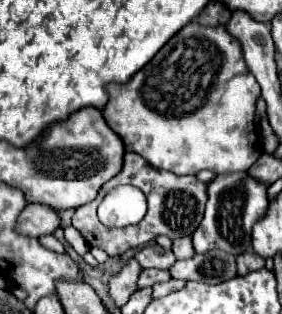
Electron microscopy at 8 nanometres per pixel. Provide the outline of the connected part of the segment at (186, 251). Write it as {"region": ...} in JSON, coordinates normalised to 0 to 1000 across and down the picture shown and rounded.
{"region":[[[649,752],[635,764],[613,764],[613,803],[628,815],[628,828],[656,828],[677,822],[691,809],[684,777],[677,777],[677,752]]]}

